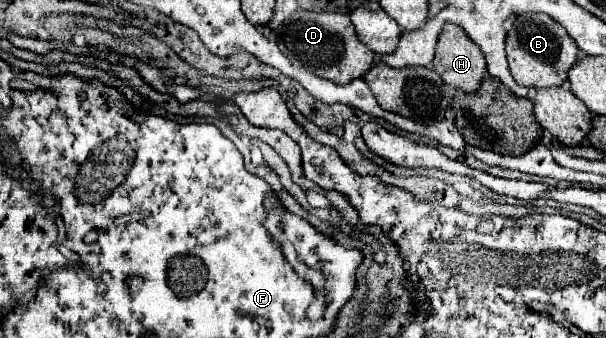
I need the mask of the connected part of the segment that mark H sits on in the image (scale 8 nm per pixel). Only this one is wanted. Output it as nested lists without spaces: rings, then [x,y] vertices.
[[[445,23],[437,43],[433,69],[447,85],[465,93],[475,93],[483,81],[485,57],[457,25]]]

